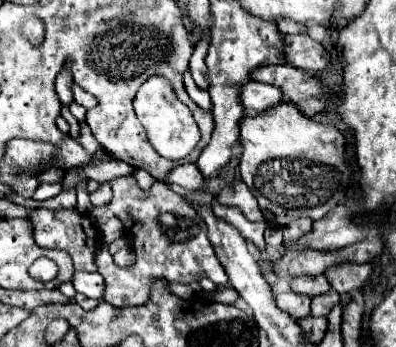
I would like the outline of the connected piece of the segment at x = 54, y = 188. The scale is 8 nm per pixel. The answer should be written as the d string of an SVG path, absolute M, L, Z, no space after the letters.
M58 181L58 183L52 183L52 185L48 185L48 183L42 183L42 185L36 189L36 193L34 193L32 199L36 199L36 201L44 201L44 199L56 197L60 191L62 191L62 181Z

